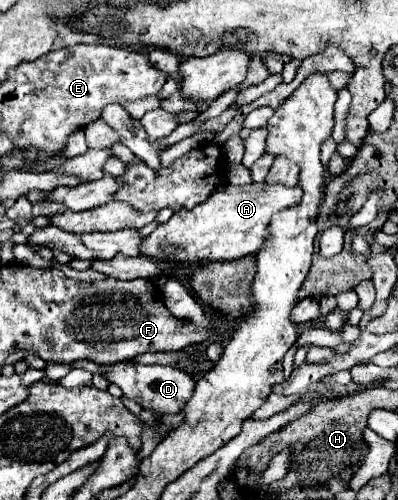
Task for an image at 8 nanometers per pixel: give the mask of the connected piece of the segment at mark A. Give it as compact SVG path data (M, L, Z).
M252 182L246 186L224 186L214 192L206 202L198 204L192 210L174 212L168 224L160 224L142 246L142 252L152 258L160 258L160 242L170 242L182 248L176 256L180 262L202 262L202 260L236 260L248 254L256 254L266 244L268 224L272 214L300 204L302 190L298 186L282 186L268 182Z

